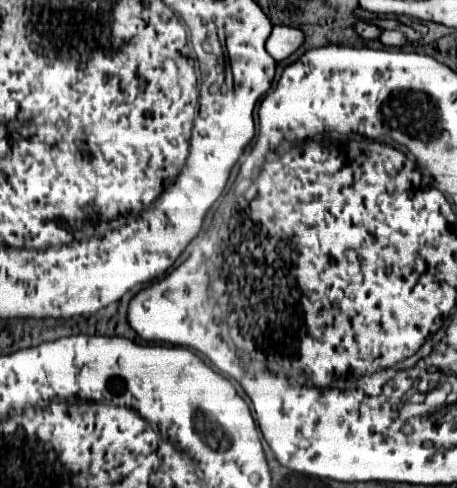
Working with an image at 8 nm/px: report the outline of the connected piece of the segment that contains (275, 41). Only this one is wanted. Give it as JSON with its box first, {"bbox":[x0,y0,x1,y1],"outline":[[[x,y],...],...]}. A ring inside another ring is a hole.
{"bbox":[266,25,304,61],"outline":[[[276,25],[272,29],[272,35],[268,37],[266,51],[276,59],[282,61],[290,57],[300,45],[304,43],[304,33],[298,27],[288,27],[288,25]]]}

